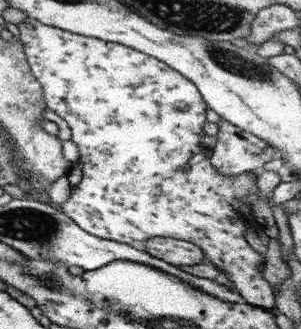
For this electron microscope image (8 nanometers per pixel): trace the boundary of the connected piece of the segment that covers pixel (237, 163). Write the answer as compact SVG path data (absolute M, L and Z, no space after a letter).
M222 118L216 125L215 145L208 159L223 178L237 182L244 173L260 171L265 162L275 158L275 150L266 140Z

